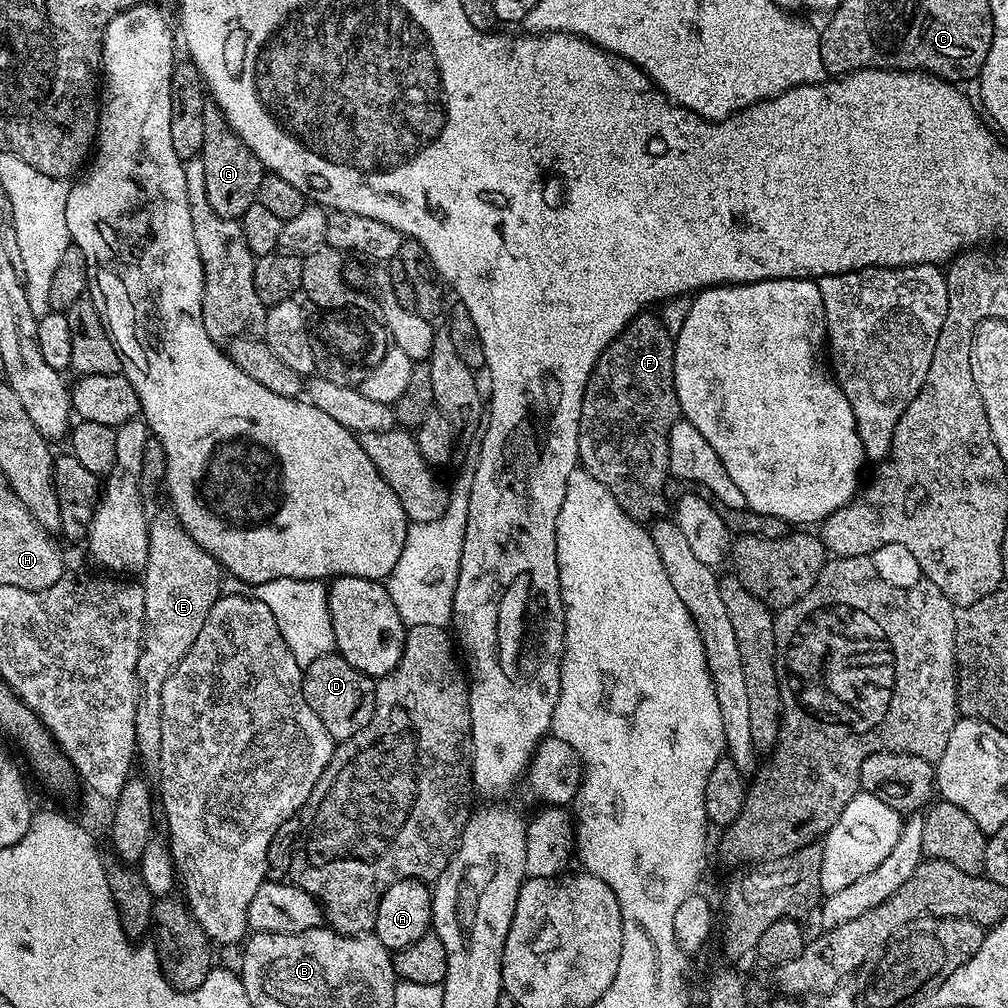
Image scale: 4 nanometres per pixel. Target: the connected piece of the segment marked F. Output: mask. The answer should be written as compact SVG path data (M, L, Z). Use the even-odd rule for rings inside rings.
M645 310L640 315L635 316L628 327L624 329L623 334L616 340L611 340L604 353L598 358L598 362L586 382L584 401L580 411L580 425L578 426L579 463L582 465L583 471L589 472L594 478L598 478L598 482L602 482L602 486L606 486L606 490L622 505L624 511L636 518L648 516L660 508L660 491L664 488L664 479L669 479L670 476L668 470L668 431L676 424L680 416L680 403L676 397L676 387L674 386L674 354L676 353L674 337L663 328L659 315L652 313L651 316L650 313L651 311Z

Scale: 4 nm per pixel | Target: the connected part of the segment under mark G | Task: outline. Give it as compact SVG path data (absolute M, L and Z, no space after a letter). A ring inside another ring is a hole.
M211 102L205 103L204 106L202 150L198 158L202 162L202 170L206 170L206 198L214 210L214 214L218 214L222 218L240 220L246 214L246 210L250 210L250 206L257 203L266 169L259 158L238 138L238 134L226 122L226 118L220 113L219 108Z

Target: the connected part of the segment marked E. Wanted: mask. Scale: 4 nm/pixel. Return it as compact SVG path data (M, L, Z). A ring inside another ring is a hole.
M171 511L152 516L148 525L149 556L143 571L144 636L140 641L136 667L136 755L146 767L159 769L162 758L162 686L178 662L190 650L198 630L222 595L219 576L222 569L216 559L176 521Z

